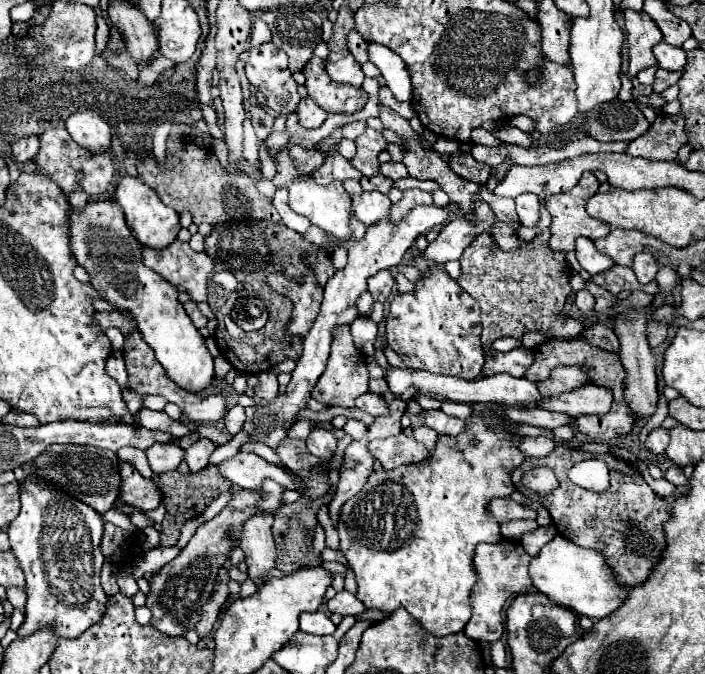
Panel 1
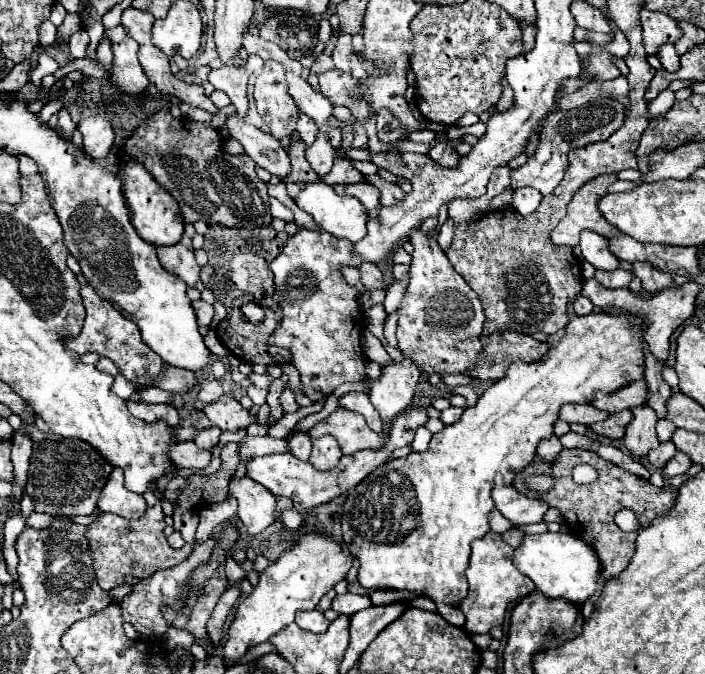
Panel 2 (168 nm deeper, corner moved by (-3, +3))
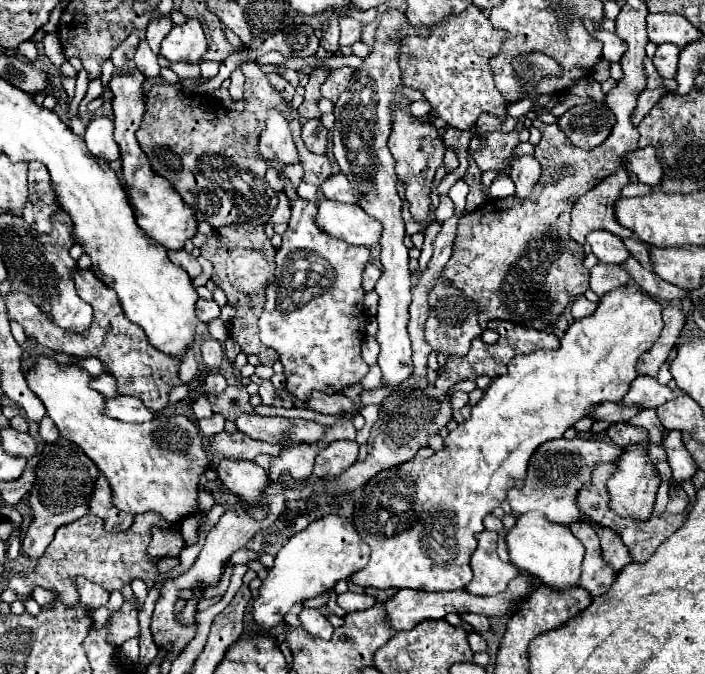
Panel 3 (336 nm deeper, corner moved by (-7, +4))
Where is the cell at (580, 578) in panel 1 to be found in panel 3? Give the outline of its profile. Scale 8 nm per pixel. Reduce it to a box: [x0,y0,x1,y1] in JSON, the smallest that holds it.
[505,512,585,590]

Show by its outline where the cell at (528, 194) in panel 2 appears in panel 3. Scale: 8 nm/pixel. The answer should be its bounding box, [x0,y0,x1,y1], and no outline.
[511,156,541,200]

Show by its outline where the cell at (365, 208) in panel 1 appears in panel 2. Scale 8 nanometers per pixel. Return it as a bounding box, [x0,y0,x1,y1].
[333,181,381,213]

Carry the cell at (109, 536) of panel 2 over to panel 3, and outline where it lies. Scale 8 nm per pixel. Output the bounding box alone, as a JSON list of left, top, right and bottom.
[7,512,169,606]

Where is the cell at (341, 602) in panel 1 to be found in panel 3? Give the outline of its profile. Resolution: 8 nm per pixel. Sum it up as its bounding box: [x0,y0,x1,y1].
[337,592,377,612]

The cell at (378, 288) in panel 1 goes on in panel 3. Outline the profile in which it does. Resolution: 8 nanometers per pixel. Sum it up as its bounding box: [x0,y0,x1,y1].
[363,262,381,292]

